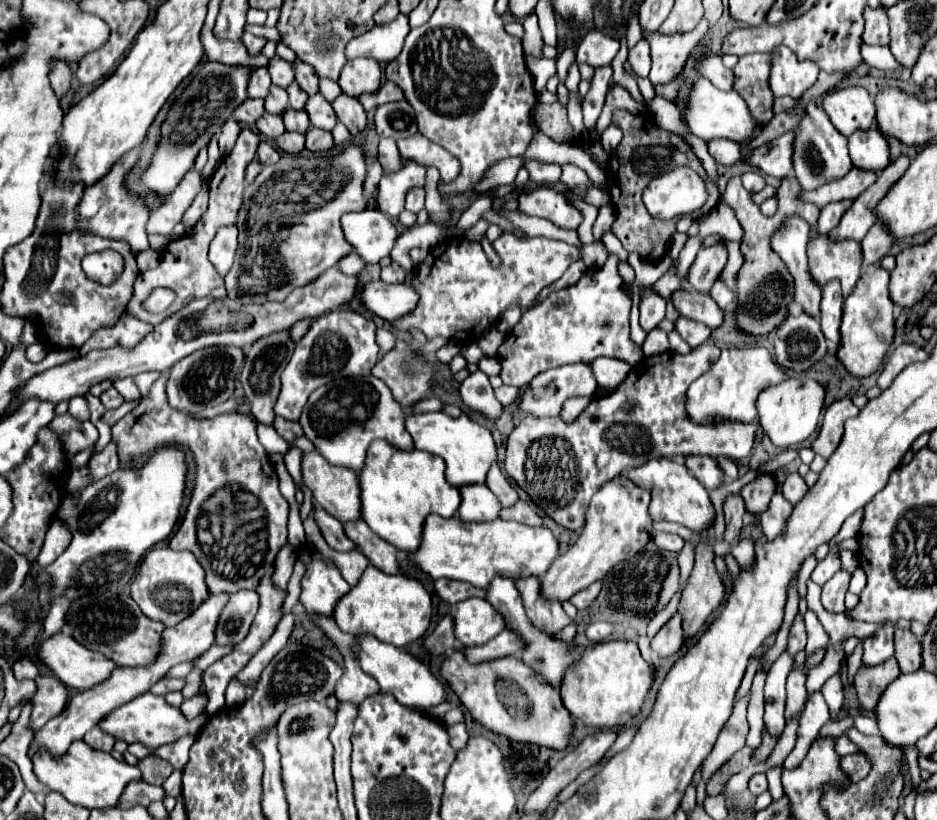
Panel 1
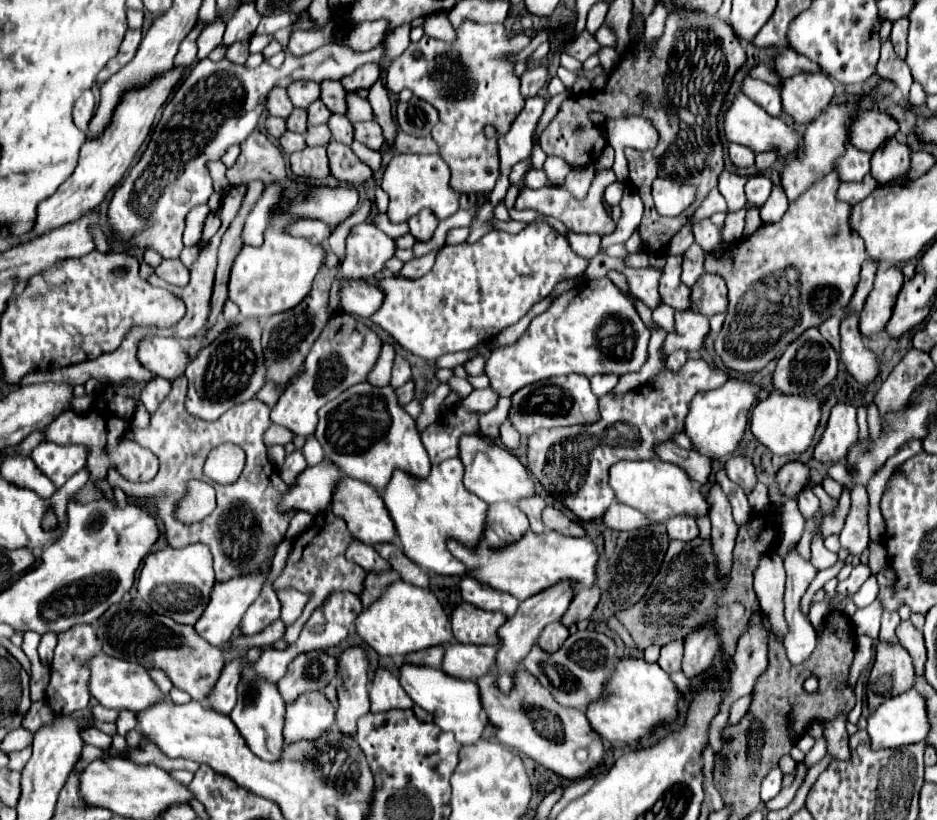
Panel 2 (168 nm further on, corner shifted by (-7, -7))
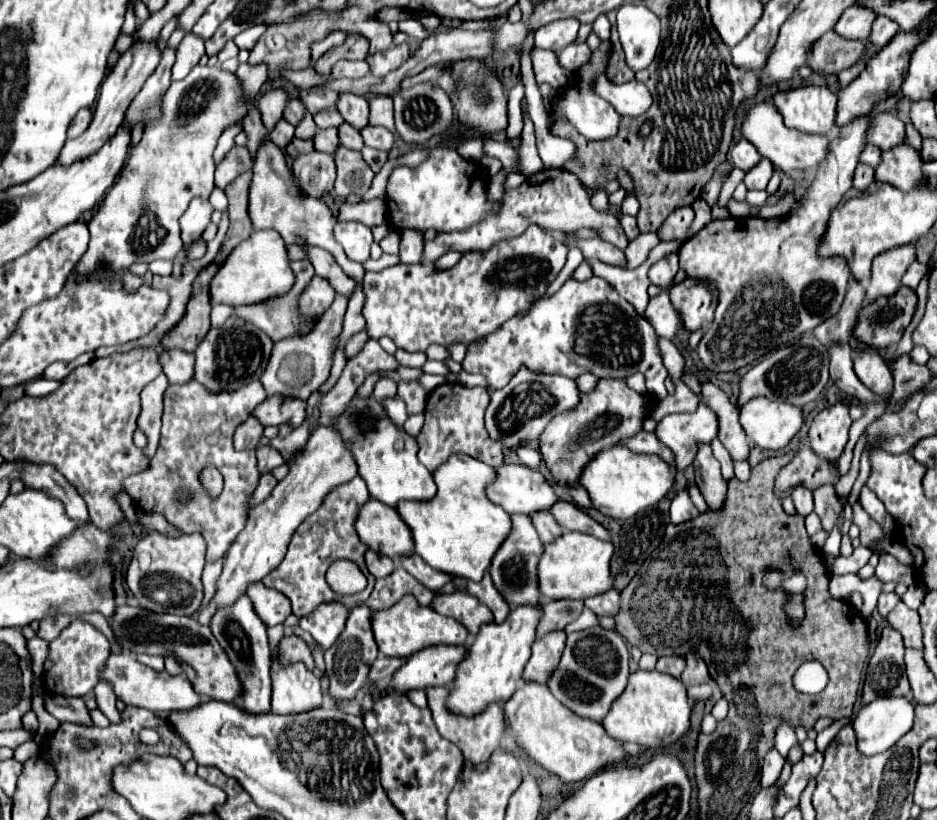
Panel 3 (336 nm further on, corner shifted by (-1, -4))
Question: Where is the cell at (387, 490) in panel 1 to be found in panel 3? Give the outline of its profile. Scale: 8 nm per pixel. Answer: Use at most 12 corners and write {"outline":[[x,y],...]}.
{"outline":[[456,453],[396,511],[430,567],[478,581],[510,531],[494,469]]}

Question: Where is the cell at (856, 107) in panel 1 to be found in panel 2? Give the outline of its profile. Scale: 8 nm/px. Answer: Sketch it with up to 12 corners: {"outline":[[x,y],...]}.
{"outline":[[866,110],[852,124],[850,142],[872,152],[896,136],[898,122]]}

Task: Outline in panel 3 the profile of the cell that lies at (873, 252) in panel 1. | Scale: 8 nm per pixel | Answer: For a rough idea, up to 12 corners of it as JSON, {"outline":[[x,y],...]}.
{"outline":[[856,279],[840,311],[814,329],[822,343],[850,343],[862,311],[864,287]]}

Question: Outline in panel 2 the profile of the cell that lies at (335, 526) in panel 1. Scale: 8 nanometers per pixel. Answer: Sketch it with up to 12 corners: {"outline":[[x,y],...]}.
{"outline":[[358,540],[348,546],[346,558],[376,574],[392,566],[380,554]]}

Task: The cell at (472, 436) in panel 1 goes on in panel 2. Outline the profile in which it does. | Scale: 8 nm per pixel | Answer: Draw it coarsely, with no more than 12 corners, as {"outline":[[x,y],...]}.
{"outline":[[480,436],[460,440],[464,486],[488,504],[536,496],[530,470]]}

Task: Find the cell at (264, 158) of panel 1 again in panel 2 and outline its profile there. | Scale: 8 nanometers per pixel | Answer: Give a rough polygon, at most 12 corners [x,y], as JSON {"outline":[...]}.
{"outline":[[266,134],[240,144],[232,184],[286,178],[286,160]]}

